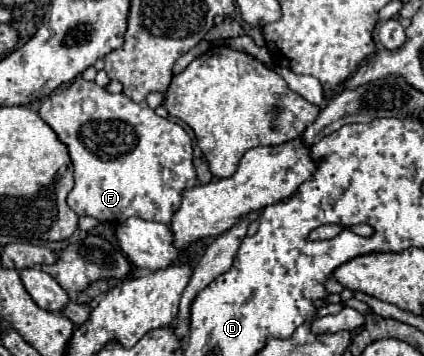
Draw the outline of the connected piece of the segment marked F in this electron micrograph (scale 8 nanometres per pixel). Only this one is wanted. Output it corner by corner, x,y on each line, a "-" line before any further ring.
77,77
67,89
59,89
45,97
39,115
69,149
75,167
75,187
71,189
67,203
79,217
89,215
97,221
115,223
121,223
127,217
141,217
145,221
161,221
169,225
173,219
173,207
177,211
181,205
183,191
197,185
191,137
179,123
155,115
145,101
133,103
123,93
107,93
95,81

